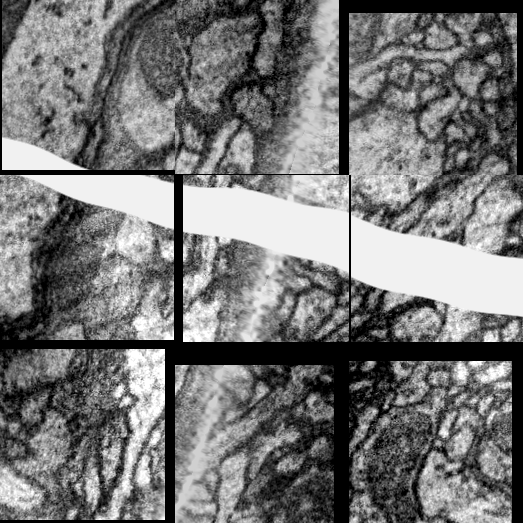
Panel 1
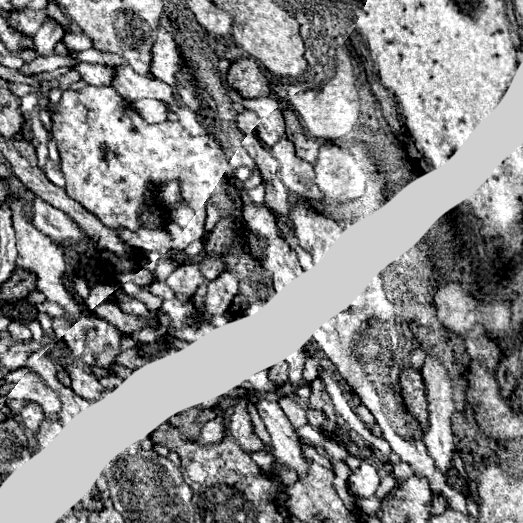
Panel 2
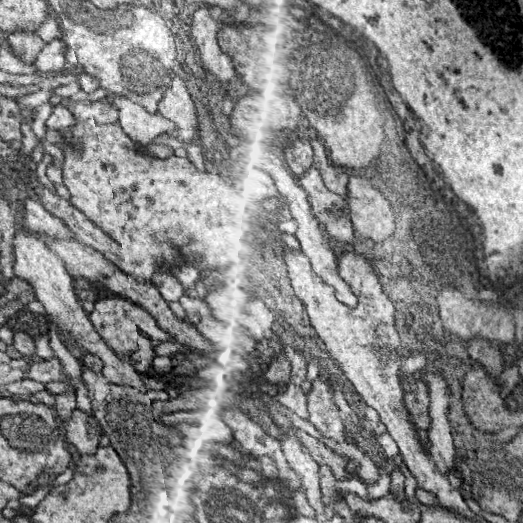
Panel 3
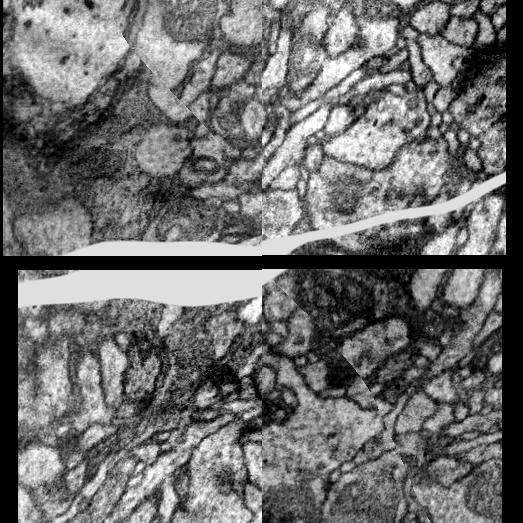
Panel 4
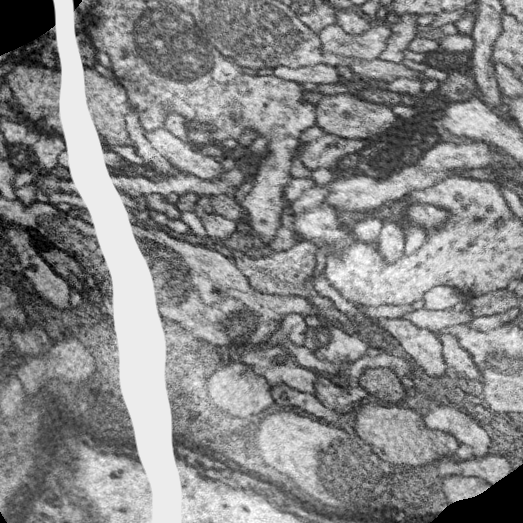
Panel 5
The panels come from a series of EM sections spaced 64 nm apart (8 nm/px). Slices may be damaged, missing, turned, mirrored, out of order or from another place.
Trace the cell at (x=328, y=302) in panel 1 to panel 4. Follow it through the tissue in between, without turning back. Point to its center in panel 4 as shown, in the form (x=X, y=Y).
(x=269, y=222)

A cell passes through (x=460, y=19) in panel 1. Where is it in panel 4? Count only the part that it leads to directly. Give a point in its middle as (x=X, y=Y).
(x=464, y=10)

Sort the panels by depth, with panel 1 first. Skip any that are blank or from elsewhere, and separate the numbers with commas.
1, 3, 2, 5, 4

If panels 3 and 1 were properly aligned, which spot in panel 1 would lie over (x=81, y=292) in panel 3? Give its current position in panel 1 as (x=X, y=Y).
(x=461, y=236)

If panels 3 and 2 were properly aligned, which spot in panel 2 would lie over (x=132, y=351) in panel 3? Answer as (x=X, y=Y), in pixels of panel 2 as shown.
(x=101, y=367)

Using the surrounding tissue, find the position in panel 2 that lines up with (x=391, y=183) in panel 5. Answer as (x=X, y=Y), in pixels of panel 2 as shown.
(x=140, y=238)

